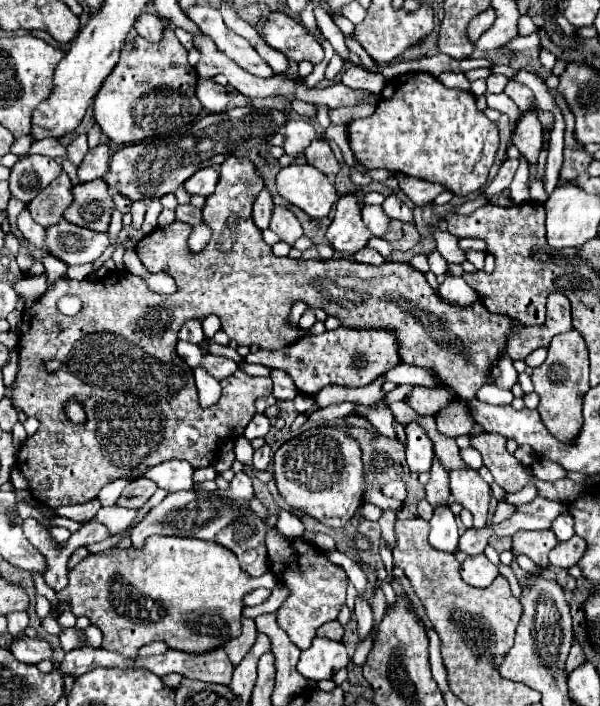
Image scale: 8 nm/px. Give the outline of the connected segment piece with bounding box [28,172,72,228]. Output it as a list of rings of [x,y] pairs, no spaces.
[[[62,172],[46,190],[42,190],[42,194],[38,194],[28,204],[28,212],[32,214],[32,218],[44,228],[56,226],[62,220],[64,210],[72,202],[70,188],[70,178],[66,176],[66,172]]]

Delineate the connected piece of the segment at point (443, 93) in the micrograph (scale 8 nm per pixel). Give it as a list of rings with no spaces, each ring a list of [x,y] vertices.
[[[408,72],[388,80],[372,116],[348,124],[350,148],[366,168],[388,168],[438,182],[458,196],[486,186],[498,150],[498,128],[476,110],[470,92],[450,90],[426,72]]]

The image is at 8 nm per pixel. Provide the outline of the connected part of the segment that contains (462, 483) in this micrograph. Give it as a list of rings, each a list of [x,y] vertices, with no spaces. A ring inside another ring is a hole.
[[[476,470],[450,472],[450,494],[474,516],[474,528],[484,528],[488,520],[490,486],[480,478]]]

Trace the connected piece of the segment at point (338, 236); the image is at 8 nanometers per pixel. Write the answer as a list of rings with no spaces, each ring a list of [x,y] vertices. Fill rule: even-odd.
[[[342,196],[334,208],[334,220],[328,226],[326,238],[336,252],[356,254],[370,240],[370,230],[362,222],[360,208],[354,196]]]

